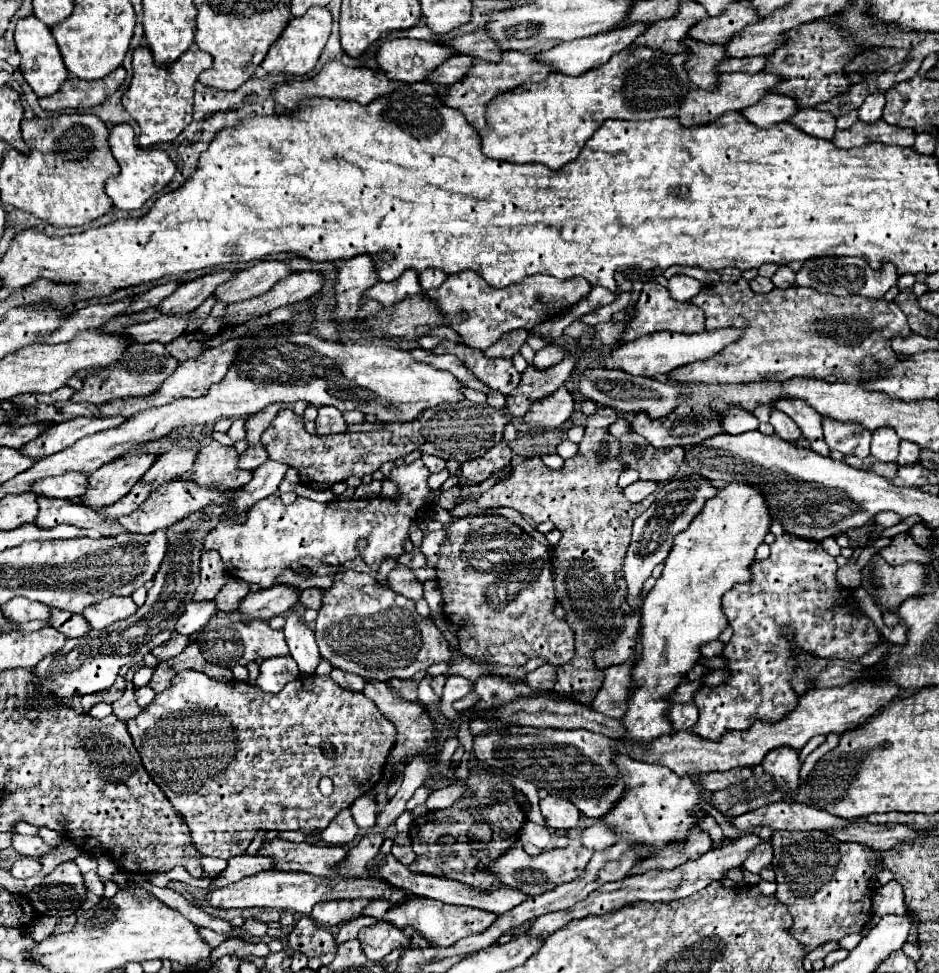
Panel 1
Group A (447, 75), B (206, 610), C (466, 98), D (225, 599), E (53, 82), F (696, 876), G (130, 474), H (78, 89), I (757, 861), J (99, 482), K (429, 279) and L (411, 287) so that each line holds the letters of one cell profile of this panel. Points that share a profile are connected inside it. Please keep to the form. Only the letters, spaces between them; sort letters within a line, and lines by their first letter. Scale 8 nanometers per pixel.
A
B
C
D
E
F
G J
H
I
K
L

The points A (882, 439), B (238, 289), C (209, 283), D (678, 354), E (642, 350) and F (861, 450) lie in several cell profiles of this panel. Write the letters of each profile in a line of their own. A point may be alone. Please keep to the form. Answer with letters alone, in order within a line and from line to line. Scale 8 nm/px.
A
B
C
D E
F

